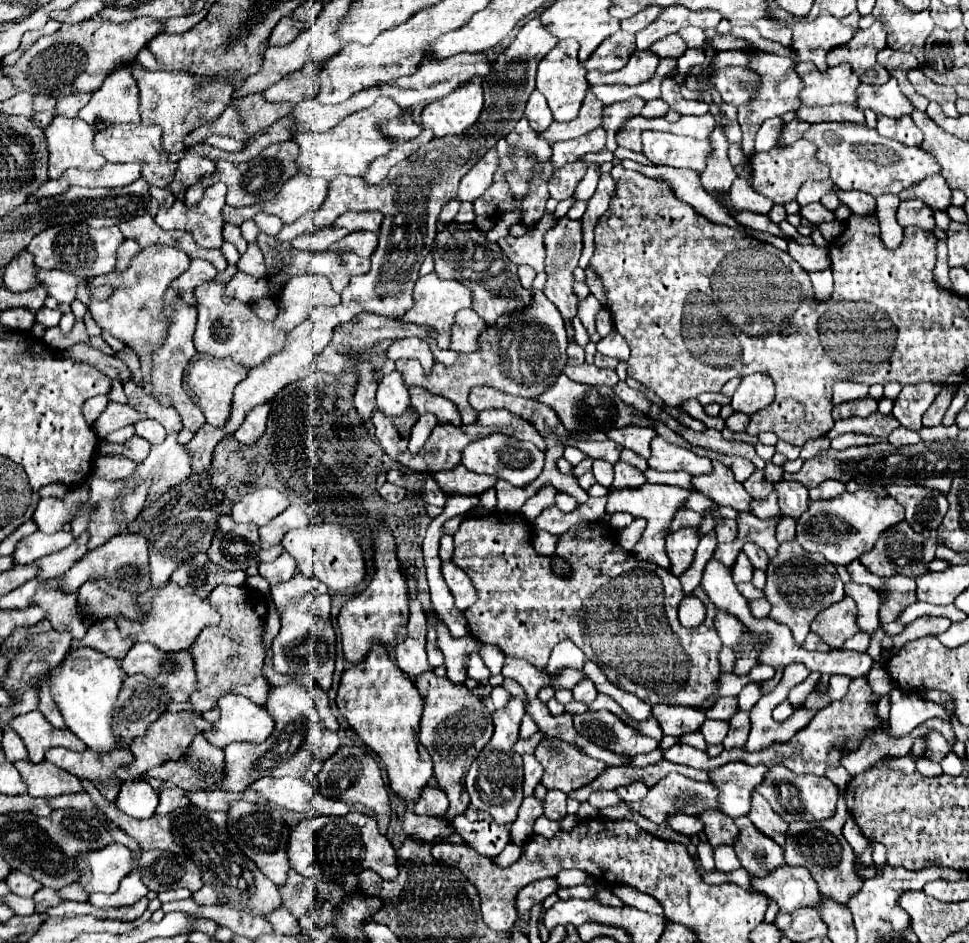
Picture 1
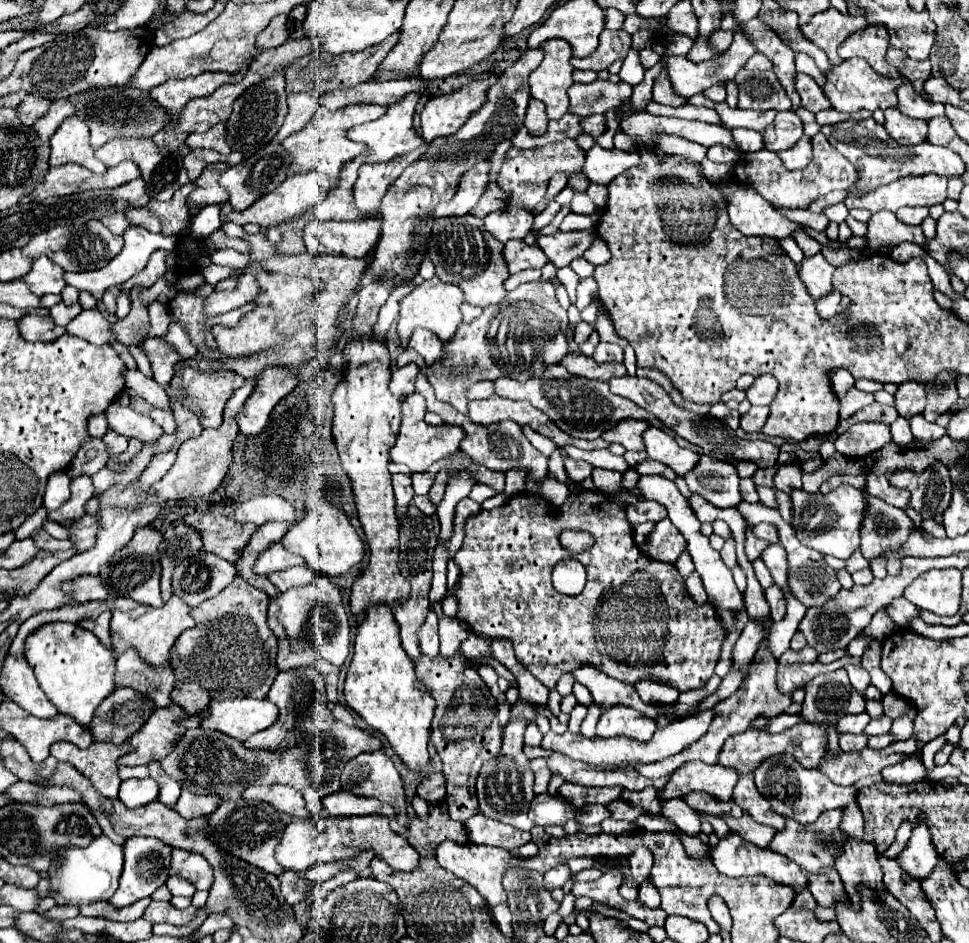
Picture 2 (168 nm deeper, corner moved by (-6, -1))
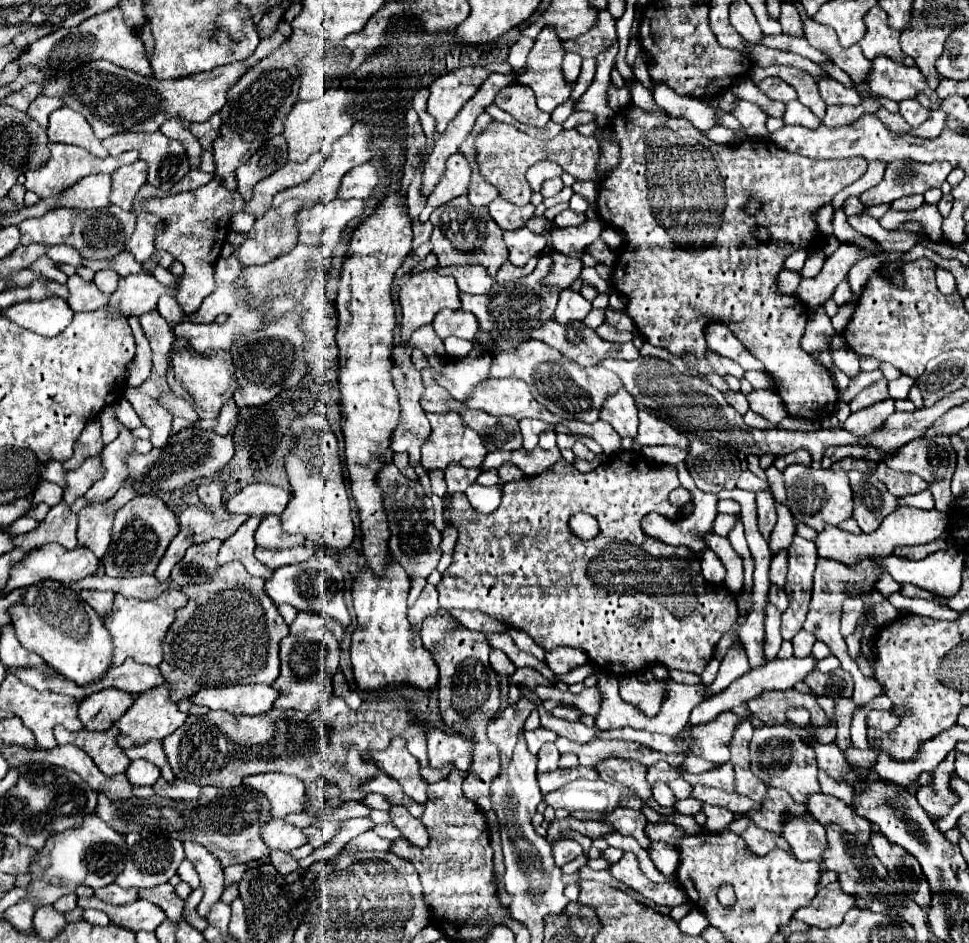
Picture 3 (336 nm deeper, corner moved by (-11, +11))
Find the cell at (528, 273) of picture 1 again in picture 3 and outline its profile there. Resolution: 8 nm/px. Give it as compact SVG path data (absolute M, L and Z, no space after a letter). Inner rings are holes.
M530 259L524 267L516 267L510 261L506 261L504 267L500 267L496 273L496 281L512 281L512 279L530 275L530 271L534 271L534 267L536 267L536 259Z

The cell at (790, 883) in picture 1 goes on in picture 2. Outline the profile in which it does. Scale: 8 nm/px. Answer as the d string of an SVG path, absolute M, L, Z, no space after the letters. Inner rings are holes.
M731 833L727 839L719 841L717 847L711 847L711 861L719 869L719 873L727 877L753 877L753 875L765 875L781 885L787 885L795 891L801 891L807 887L807 875L797 863L791 863L789 859L783 859L783 855L775 855L771 849L759 849L751 843L743 843L737 833Z

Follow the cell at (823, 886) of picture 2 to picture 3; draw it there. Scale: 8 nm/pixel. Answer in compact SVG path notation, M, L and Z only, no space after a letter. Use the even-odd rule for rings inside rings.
M790 815L782 819L782 837L800 861L818 861L824 851L824 827L812 815Z

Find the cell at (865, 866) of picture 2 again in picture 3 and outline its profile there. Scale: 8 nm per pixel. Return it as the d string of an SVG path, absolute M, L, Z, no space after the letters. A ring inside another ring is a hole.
M814 793L808 797L808 811L810 815L816 815L816 819L824 823L840 823L844 831L852 831L854 835L860 837L860 841L868 841L870 837L870 821L864 817L858 817L844 801L824 795L824 793Z

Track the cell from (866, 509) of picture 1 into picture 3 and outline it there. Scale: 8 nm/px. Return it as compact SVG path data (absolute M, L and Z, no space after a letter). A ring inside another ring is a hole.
M790 465L784 469L784 485L788 509L798 523L806 523L816 531L826 525L838 525L852 515L852 491L844 469L812 469L806 465Z

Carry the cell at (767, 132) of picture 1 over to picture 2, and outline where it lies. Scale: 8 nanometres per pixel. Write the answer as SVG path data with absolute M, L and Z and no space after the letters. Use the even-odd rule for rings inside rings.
M779 111L775 121L763 131L763 143L767 151L785 151L803 137L803 125L797 113Z

